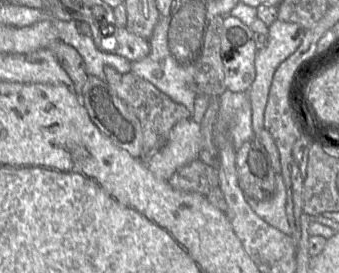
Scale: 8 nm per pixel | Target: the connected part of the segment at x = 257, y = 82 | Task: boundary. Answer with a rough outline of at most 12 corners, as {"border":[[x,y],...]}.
{"border":[[275,20],[255,55],[248,89],[254,133],[277,67],[300,45],[304,29]]}

